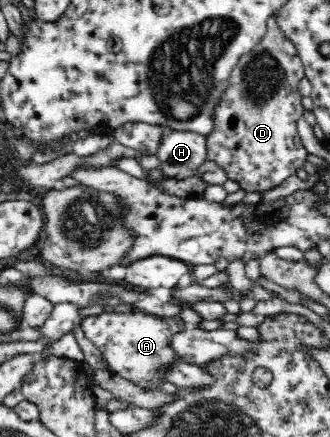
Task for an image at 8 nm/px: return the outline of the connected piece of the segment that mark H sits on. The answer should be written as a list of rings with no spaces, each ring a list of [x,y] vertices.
[[[166,128],[156,150],[165,176],[186,179],[196,175],[196,168],[206,161],[206,137],[190,131]]]

